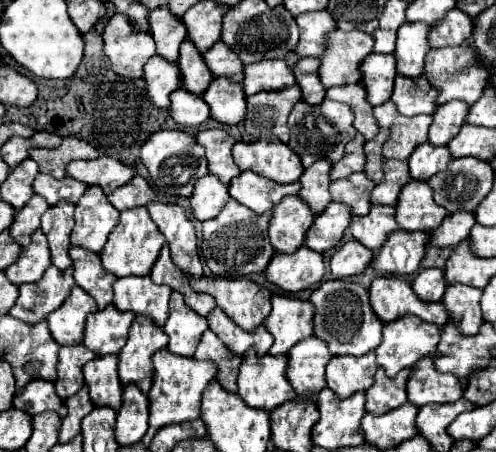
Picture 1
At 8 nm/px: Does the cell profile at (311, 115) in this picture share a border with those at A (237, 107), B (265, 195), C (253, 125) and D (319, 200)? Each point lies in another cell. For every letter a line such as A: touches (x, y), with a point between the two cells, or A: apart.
A: apart
B: apart
C: touches (287, 120)
D: touches (319, 160)

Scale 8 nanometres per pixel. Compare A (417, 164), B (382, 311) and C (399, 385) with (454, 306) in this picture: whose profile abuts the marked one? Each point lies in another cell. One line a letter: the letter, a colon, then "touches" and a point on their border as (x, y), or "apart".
A: apart
B: touches (447, 309)
C: apart

